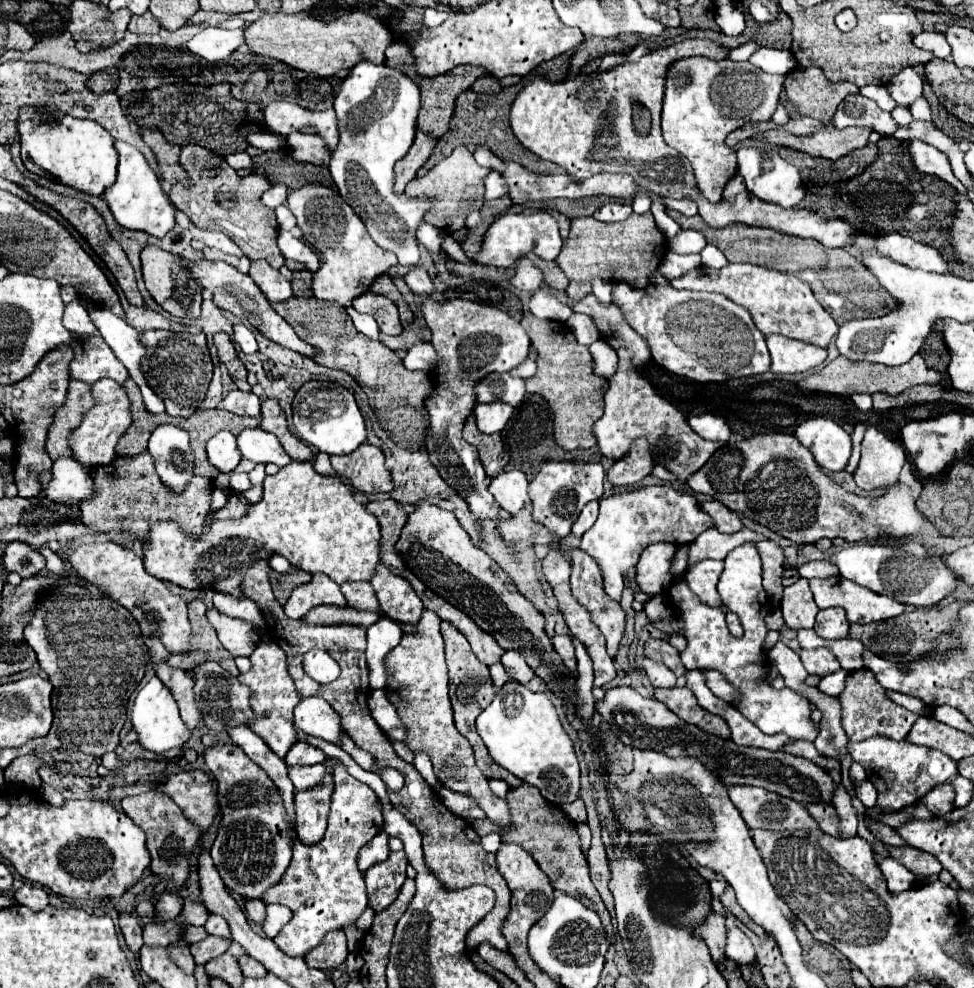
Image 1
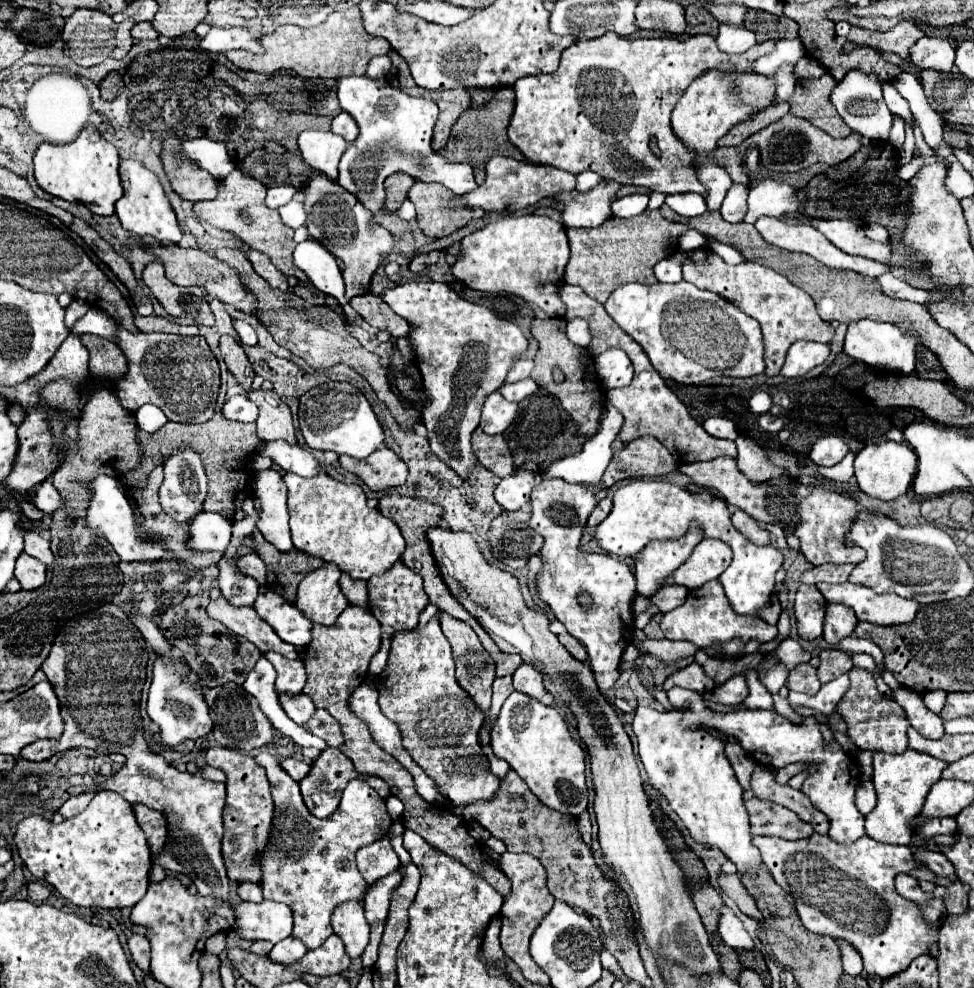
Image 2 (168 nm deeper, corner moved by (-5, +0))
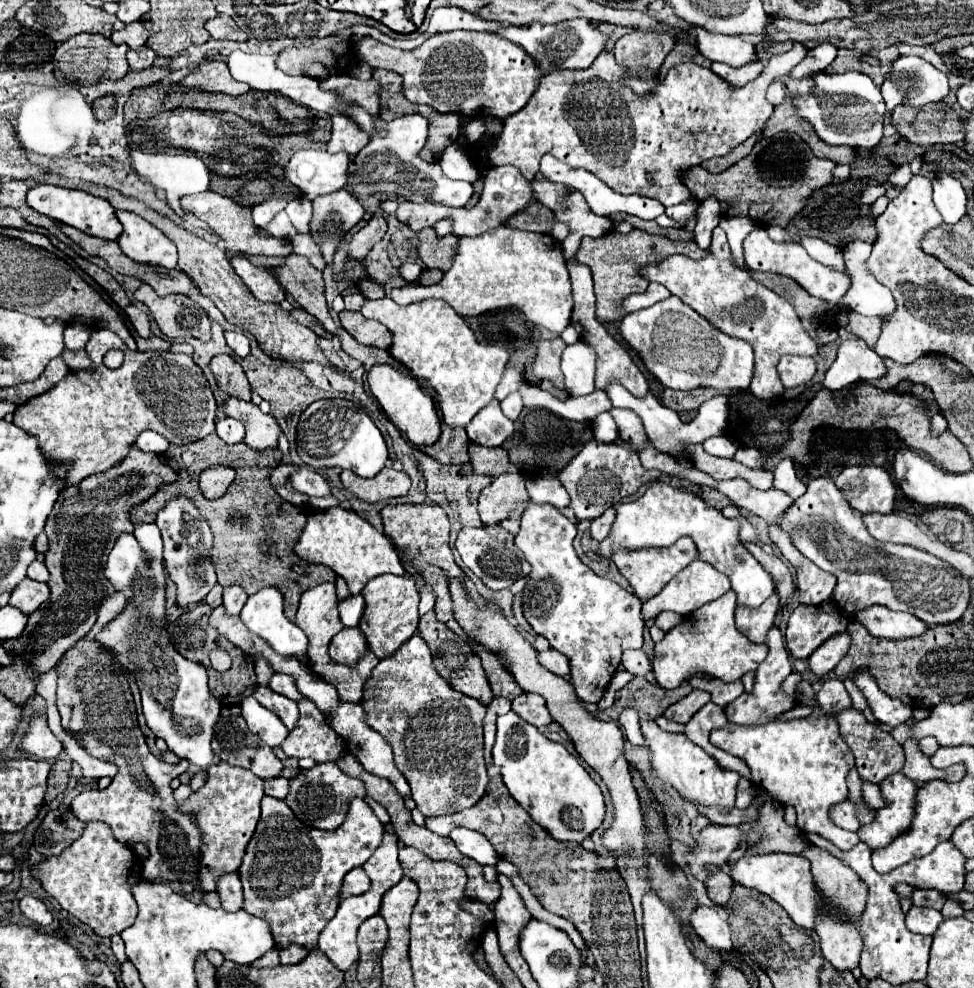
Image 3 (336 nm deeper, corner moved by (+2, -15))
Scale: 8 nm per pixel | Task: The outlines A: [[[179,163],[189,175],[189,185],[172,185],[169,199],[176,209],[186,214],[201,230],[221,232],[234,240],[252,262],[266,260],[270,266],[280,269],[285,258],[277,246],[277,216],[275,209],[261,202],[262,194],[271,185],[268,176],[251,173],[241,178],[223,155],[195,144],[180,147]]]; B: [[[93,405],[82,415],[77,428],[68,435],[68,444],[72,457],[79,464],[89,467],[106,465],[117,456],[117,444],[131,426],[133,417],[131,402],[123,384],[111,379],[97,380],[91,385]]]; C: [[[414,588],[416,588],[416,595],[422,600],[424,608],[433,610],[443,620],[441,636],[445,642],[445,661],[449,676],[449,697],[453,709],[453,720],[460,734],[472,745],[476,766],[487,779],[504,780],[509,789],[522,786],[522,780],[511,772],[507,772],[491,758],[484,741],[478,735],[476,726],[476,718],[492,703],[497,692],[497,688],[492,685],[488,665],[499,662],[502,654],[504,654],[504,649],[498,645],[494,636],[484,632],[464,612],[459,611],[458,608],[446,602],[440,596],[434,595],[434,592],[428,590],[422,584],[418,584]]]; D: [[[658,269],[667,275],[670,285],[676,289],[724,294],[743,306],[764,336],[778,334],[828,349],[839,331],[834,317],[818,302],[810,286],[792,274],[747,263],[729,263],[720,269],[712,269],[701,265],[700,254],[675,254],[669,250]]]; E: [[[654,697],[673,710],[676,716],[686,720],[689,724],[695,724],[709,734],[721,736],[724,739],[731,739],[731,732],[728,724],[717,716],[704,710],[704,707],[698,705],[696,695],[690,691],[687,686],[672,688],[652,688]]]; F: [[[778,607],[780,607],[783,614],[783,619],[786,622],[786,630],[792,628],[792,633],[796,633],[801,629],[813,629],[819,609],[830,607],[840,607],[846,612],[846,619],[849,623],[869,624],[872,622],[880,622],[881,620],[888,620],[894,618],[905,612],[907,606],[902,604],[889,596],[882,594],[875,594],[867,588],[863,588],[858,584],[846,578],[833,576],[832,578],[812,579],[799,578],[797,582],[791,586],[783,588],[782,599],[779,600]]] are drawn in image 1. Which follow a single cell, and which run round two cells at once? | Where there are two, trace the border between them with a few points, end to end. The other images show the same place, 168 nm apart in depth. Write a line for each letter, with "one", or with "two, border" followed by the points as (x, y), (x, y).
A: one
B: one
C: two, border (443, 621), (449, 621), (468, 640), (471, 651), (487, 665)
D: two, border (700, 265), (674, 277), (670, 281)
E: one
F: two, border (809, 581), (808, 587), (814, 603), (819, 608)

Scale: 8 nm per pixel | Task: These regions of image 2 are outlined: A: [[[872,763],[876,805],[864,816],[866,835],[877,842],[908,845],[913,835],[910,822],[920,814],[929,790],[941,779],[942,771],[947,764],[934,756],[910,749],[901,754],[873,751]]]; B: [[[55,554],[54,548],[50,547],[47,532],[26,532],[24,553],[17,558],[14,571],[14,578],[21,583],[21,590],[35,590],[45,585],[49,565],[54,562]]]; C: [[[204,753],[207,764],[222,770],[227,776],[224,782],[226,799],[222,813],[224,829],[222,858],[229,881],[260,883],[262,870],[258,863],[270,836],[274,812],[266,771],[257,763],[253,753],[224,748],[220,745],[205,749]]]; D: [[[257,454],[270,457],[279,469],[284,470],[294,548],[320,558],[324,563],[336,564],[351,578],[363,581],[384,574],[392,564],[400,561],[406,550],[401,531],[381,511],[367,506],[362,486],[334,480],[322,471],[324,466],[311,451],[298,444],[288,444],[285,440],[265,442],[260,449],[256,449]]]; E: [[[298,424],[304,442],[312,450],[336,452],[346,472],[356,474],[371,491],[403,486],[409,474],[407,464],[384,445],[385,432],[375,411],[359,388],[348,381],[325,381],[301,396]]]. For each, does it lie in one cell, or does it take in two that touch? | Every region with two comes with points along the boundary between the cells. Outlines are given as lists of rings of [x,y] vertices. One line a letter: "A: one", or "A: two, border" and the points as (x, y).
A: one
B: two, border (24, 553), (26, 552), (32, 557), (36, 557), (48, 566)
C: one
D: two, border (322, 472), (310, 477), (291, 472), (284, 473)
E: two, border (383, 445), (380, 445), (369, 455), (362, 458), (345, 454), (340, 455)

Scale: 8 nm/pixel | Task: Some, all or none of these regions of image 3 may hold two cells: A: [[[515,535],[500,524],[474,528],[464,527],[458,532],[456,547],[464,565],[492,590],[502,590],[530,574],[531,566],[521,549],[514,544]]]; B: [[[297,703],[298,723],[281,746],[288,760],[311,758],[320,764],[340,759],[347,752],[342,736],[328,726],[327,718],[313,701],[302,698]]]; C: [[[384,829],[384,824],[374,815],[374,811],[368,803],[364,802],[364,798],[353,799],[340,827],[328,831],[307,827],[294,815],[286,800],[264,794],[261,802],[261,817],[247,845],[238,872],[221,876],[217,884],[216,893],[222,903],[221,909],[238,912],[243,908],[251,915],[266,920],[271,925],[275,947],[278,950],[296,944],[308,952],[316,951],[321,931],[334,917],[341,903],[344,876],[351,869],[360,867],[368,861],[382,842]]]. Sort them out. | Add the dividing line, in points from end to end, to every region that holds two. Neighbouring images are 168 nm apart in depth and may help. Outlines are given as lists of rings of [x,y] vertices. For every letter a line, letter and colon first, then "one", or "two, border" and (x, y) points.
A: one
B: one
C: two, border (237, 872), (242, 888), (243, 907)

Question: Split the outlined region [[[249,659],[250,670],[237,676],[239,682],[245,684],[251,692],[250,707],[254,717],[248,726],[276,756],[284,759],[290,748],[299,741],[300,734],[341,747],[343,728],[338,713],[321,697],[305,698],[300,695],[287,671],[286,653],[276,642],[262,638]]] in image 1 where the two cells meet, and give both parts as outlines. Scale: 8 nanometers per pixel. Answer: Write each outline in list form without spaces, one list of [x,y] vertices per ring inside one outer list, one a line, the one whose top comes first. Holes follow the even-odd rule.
[[[262,638],[249,659],[250,670],[237,676],[239,682],[245,684],[251,692],[250,707],[254,717],[250,719],[248,726],[276,756],[284,759],[300,739],[300,732],[294,724],[294,708],[302,702],[303,697],[287,671],[286,653],[276,642]]]
[[[303,697],[294,708],[294,724],[300,734],[341,747],[343,728],[339,715],[321,697]]]

